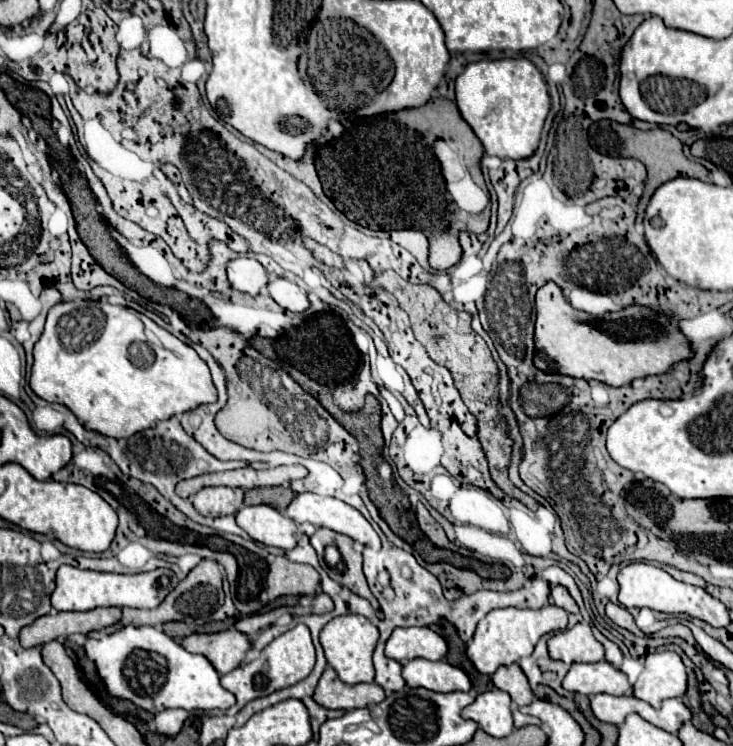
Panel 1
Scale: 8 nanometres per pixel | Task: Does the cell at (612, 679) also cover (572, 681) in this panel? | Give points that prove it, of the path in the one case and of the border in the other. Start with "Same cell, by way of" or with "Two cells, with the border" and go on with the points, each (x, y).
Same cell, by way of (592, 676)

